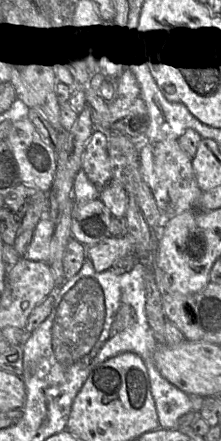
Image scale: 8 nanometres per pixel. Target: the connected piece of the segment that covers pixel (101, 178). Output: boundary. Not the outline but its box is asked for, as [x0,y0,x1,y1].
[81,131,114,188]

